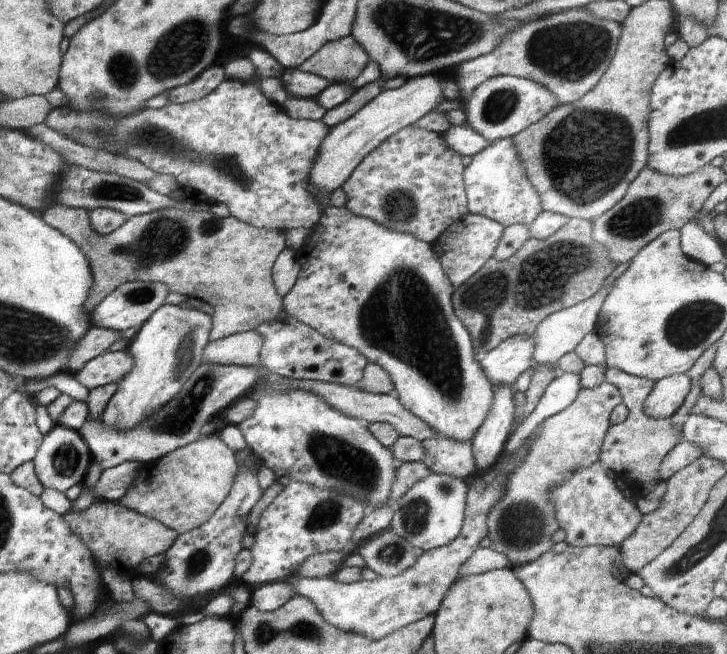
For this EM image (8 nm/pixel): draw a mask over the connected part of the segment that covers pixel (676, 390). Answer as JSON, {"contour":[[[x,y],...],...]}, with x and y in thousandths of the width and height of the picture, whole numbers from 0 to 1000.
{"contour":[[[945,570],[924,573],[901,583],[898,595],[886,613],[886,630],[898,641],[922,639],[950,592],[950,581]]]}

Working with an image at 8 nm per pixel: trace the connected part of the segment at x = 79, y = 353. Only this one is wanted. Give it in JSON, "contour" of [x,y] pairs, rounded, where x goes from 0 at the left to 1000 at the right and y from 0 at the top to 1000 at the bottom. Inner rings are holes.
{"contour":[[[128,497],[102,531],[95,547],[96,569],[107,569],[124,549],[144,540],[162,520],[169,520],[165,508]]]}

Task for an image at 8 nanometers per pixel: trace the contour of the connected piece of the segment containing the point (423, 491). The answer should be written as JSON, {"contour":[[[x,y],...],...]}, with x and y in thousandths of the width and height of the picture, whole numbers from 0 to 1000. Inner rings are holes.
{"contour":[[[591,723],[571,739],[545,768],[535,804],[547,820],[557,823],[569,838],[590,843],[619,832],[633,817],[638,801],[645,735],[619,726]]]}

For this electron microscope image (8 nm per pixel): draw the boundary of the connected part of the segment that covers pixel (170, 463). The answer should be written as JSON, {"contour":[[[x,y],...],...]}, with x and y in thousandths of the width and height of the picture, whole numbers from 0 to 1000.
{"contour":[[[293,664],[282,673],[245,683],[217,703],[194,709],[194,716],[186,725],[186,732],[164,769],[204,792],[216,795],[221,803],[241,810],[246,818],[281,801],[300,780],[318,751],[327,720],[323,691],[314,685],[298,664]]]}

